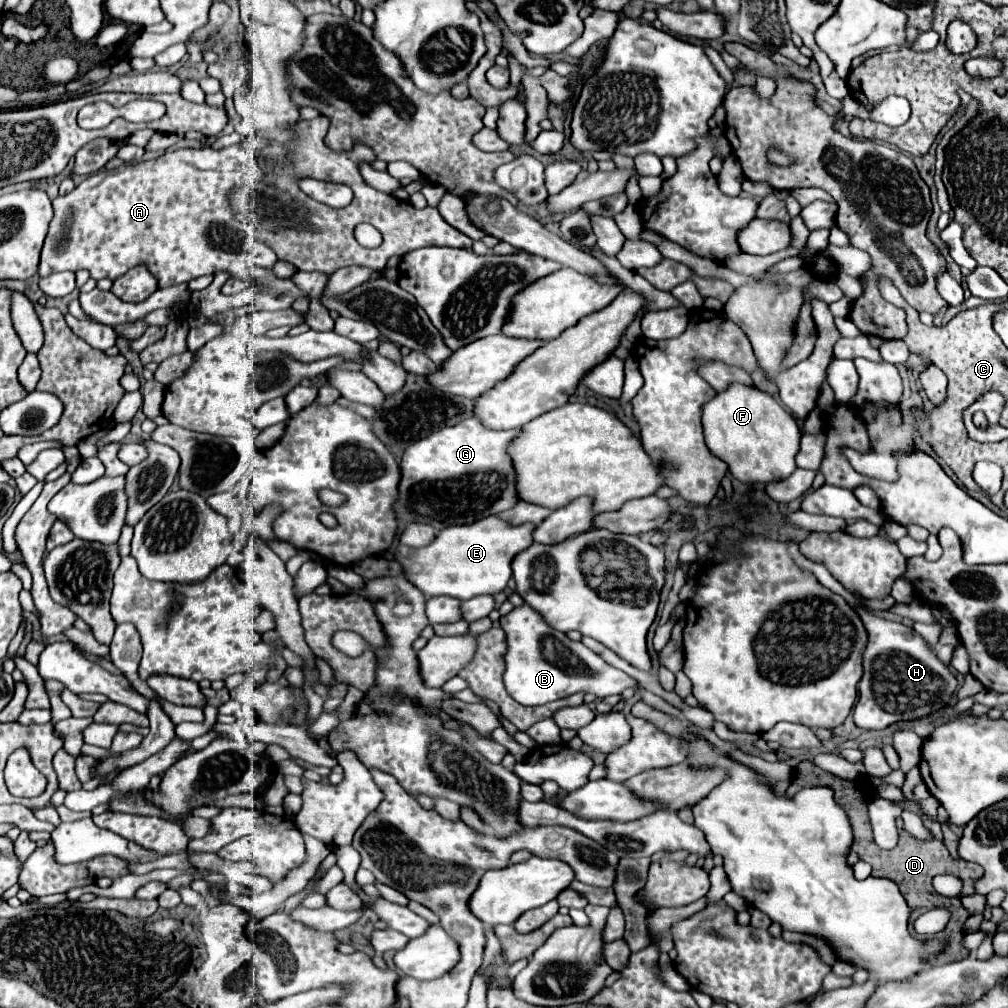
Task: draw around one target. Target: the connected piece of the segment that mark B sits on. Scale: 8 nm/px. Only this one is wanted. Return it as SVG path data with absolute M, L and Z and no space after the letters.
M523 604L501 616L501 628L507 634L505 654L505 688L511 698L527 706L541 706L559 700L573 692L593 692L599 698L621 694L625 688L637 688L637 680L609 666L601 656L589 650L583 642L573 642L567 634L549 628L537 610Z

